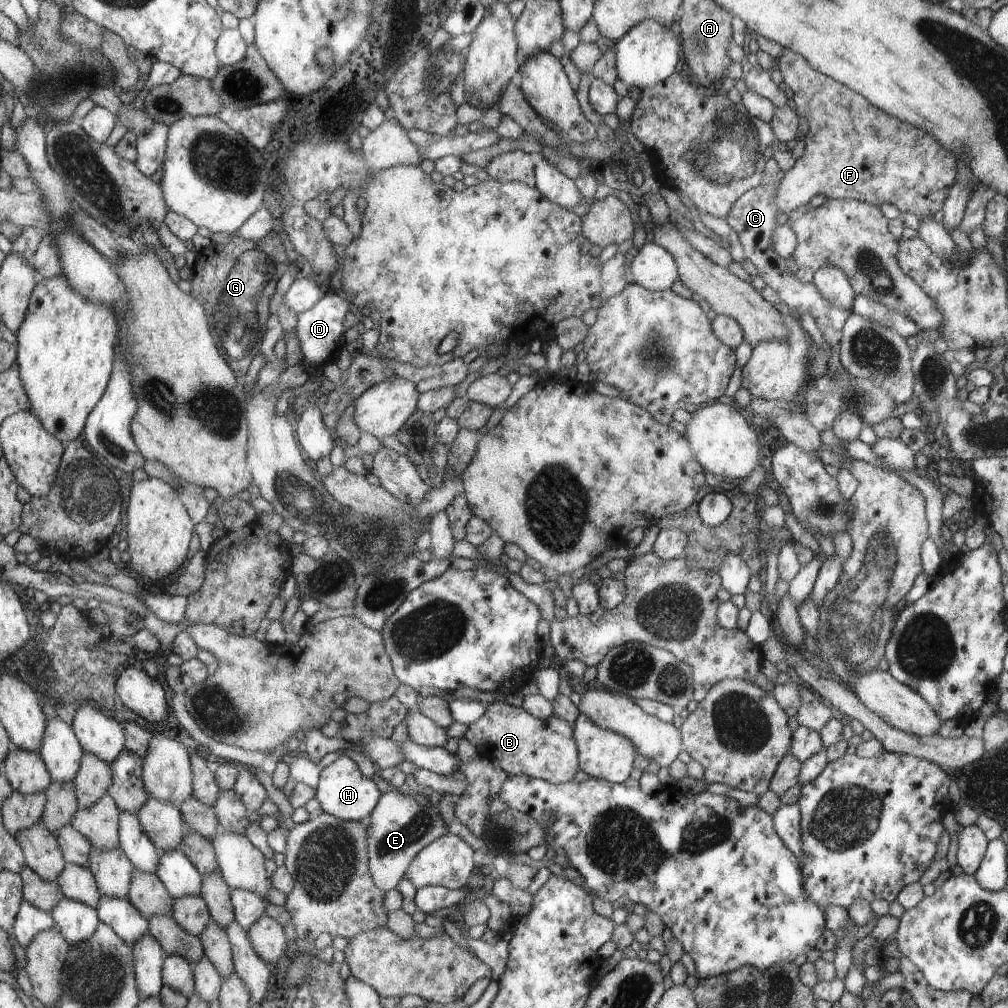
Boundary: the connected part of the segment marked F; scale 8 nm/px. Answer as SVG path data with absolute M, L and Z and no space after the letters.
M784 49L778 58L777 64L783 81L794 92L791 106L799 116L806 118L810 125L805 136L806 152L797 158L794 167L785 172L784 178L778 182L775 204L779 213L790 214L796 211L796 208L808 204L815 196L825 196L827 200L855 199L878 207L892 204L900 211L901 216L910 213L918 219L933 216L943 209L950 188L955 184L959 166L954 156L945 152L929 132L918 130L882 109L875 108L871 101L849 89L847 85L840 84L812 68L799 53Z

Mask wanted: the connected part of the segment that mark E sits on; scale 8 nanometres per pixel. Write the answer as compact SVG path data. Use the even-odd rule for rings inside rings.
M398 789L383 794L379 804L376 804L375 810L371 812L365 823L368 825L367 845L370 849L368 868L371 870L371 876L374 878L375 883L385 892L397 888L397 884L406 876L407 868L414 862L415 856L424 847L449 833L444 816L441 815L440 809L436 804L431 804L428 799L420 799L414 793L405 795L399 792Z

